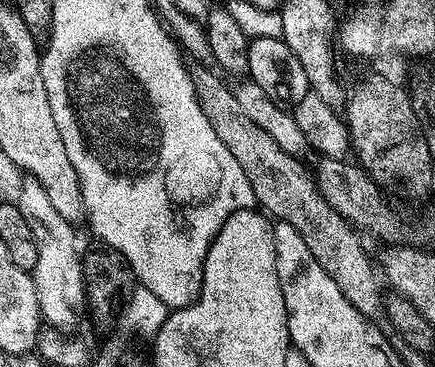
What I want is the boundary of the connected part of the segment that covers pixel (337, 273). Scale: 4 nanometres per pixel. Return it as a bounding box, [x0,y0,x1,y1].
[192,64,384,319]

